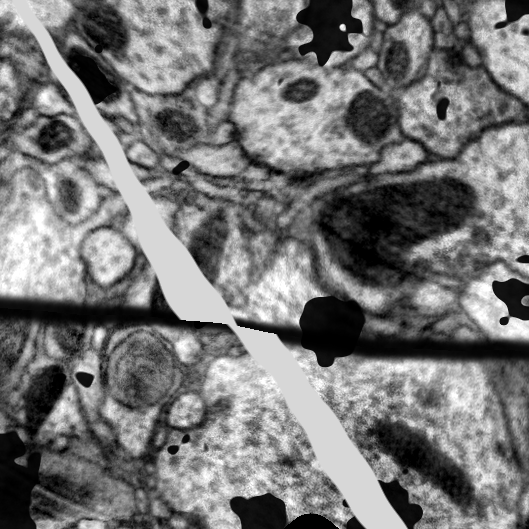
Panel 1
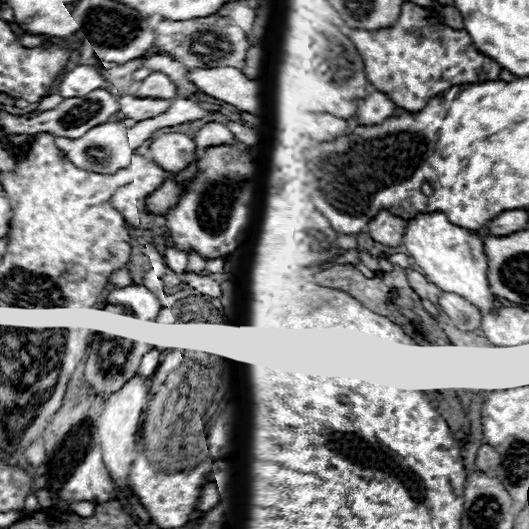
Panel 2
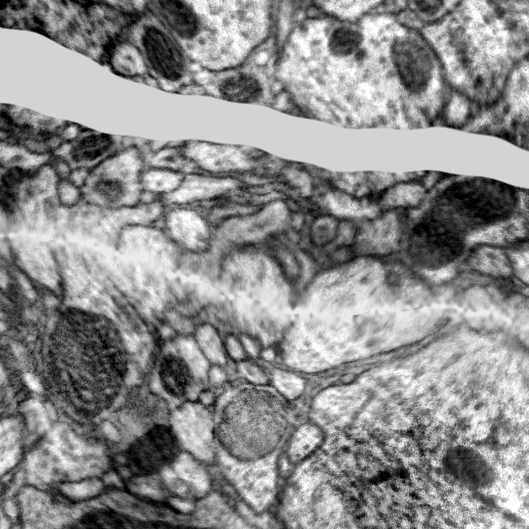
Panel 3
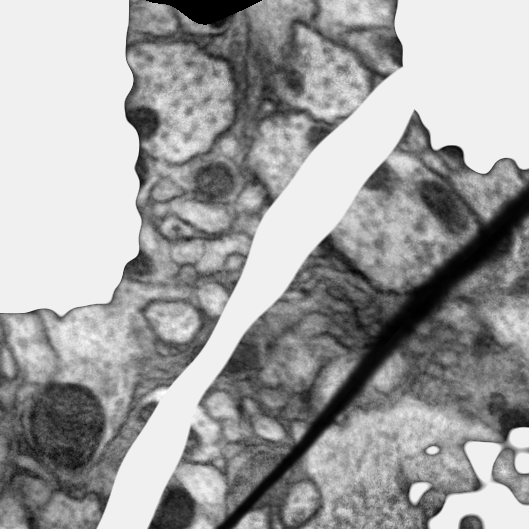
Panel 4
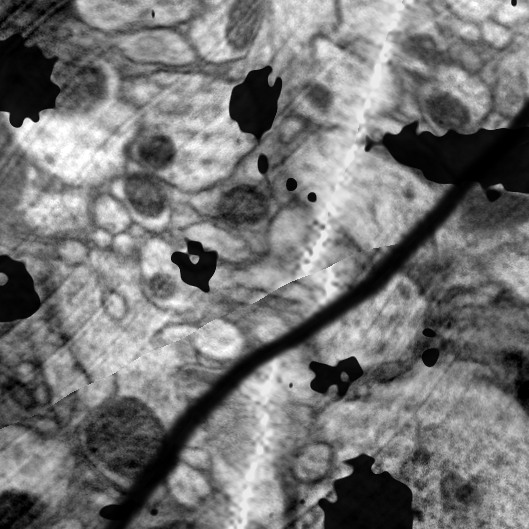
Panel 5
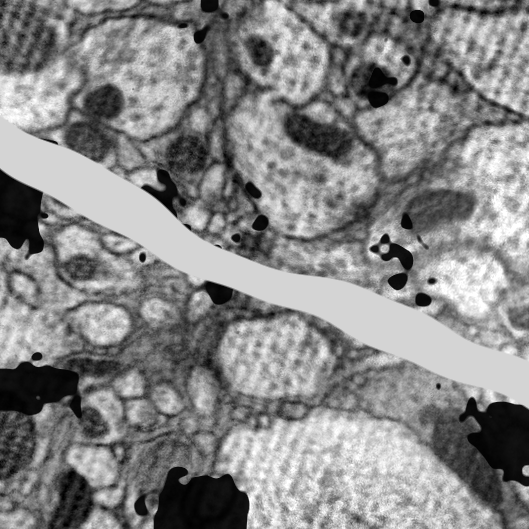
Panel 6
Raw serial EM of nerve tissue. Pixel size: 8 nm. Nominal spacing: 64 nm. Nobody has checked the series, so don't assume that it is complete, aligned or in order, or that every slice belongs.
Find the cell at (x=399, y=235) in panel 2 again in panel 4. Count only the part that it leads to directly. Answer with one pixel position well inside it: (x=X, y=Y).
(x=459, y=313)

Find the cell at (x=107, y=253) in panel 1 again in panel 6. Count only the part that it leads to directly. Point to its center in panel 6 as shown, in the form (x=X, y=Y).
(x=103, y=324)

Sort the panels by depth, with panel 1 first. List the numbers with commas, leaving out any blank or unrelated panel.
1, 2, 3, 4, 5, 6

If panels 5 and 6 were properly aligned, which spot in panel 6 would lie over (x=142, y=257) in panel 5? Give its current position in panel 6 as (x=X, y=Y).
(x=57, y=242)

